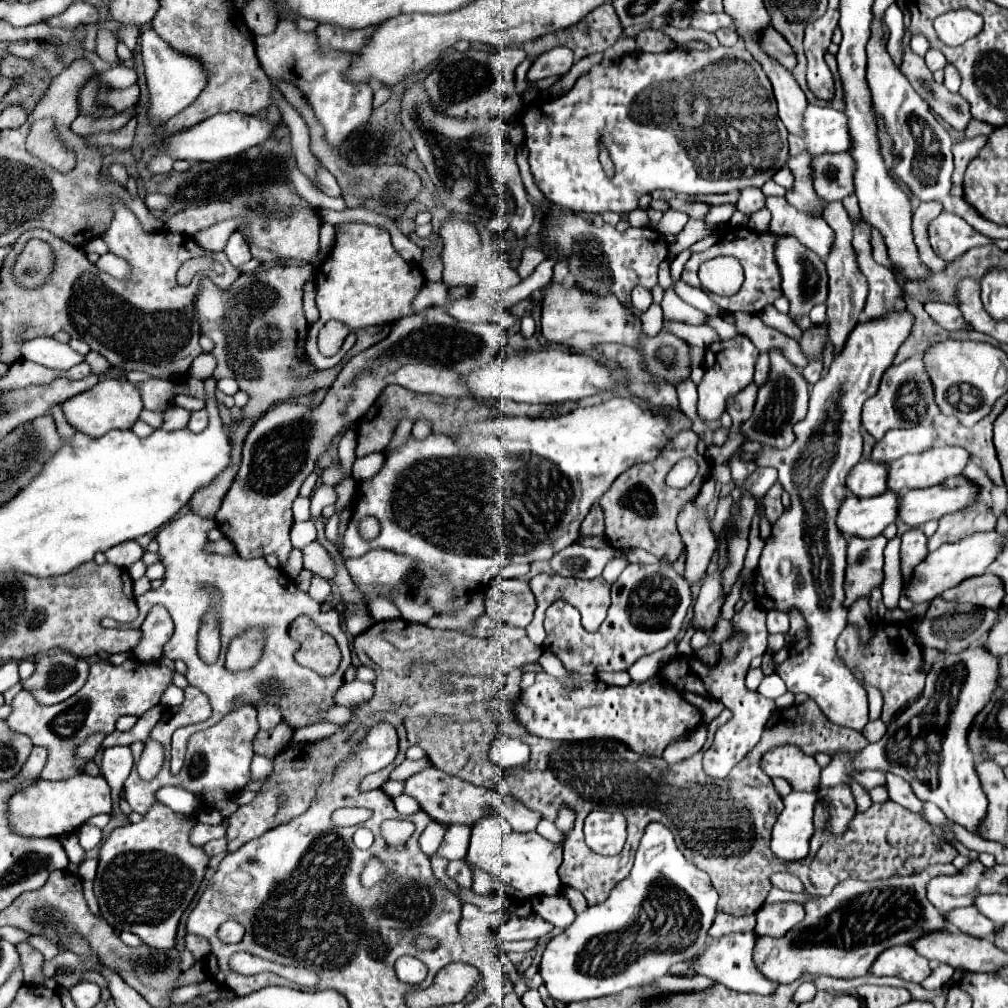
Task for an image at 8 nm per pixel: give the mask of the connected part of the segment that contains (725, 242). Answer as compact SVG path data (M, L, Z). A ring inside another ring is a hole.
M731 228L731 230L727 230L723 234L723 238L709 252L699 256L701 258L699 262L703 262L703 260L711 260L711 258L715 258L719 254L731 254L745 268L745 282L743 282L741 290L735 296L731 296L731 308L725 308L725 310L755 314L755 312L761 312L765 306L773 304L773 300L777 300L781 296L779 268L775 266L775 260L773 260L773 244L775 244L773 234L753 232L749 228Z

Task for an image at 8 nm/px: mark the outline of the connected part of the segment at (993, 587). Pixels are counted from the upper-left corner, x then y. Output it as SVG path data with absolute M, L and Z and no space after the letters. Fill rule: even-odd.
M983 574L983 576L975 576L975 578L967 578L963 580L959 586L947 590L947 594L943 594L945 600L957 600L957 602L971 602L971 604L979 604L979 606L987 606L989 610L993 610L997 614L997 618L993 622L998 620L999 604L1003 602L1005 598L1005 590L1003 590L1003 582L995 576L995 574Z

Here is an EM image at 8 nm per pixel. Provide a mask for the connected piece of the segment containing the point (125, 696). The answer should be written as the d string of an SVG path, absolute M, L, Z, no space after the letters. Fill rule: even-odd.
M131 658L121 666L113 666L105 660L93 662L89 670L89 678L85 686L71 698L55 706L39 706L27 690L21 690L11 702L11 714L7 724L13 732L25 734L37 746L45 746L49 750L49 760L45 770L41 772L43 780L63 780L83 772L85 762L75 758L73 750L81 744L89 734L105 732L111 734L115 730L115 722L125 716L141 716L155 704L159 704L161 694L173 684L173 670L165 662L141 662ZM139 664L139 666L127 666Z

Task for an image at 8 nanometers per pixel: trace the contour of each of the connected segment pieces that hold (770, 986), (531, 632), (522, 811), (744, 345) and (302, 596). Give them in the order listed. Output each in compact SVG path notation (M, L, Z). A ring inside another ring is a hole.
M747 930L747 932L735 932L735 934L725 934L719 938L711 938L711 942L697 954L695 962L691 962L691 970L695 970L695 974L705 976L717 984L725 984L731 990L737 992L751 992L751 994L771 994L771 990L775 990L775 982L769 982L767 978L763 978L753 962L751 962L751 950L755 944L755 930Z
M539 574L535 578L529 580L529 586L531 586L531 592L535 594L535 602L537 602L537 608L535 608L535 616L533 616L533 622L525 628L527 630L527 636L531 642L535 642L537 646L543 644L543 616L545 616L545 608L555 602L555 600L565 600L565 602L571 602L573 606L579 606L579 612L585 620L585 628L589 632L595 632L601 622L605 620L607 616L607 608L609 608L609 584L603 580L603 578L593 578L593 580L577 580L577 578L563 578L563 576L557 576L557 574Z
M427 766L425 770L413 774L409 780L405 780L405 794L413 796L421 810L427 812L433 820L451 826L451 824L467 824L473 826L477 820L493 814L501 814L515 832L531 832L537 828L537 824L543 820L543 814L529 808L523 800L519 800L513 794L499 794L493 788L483 788L475 786L471 782L465 782L457 776L451 776L435 766Z
M737 336L733 340L727 342L719 342L707 348L707 356L705 356L705 376L703 382L699 384L699 400L697 400L697 414L703 420L717 420L721 416L721 412L725 412L725 402L729 398L729 394L737 394L739 390L743 390L747 384L751 384L753 380L753 366L757 360L757 348L753 346L753 342L747 336Z
M187 510L179 516L175 516L169 524L165 524L157 534L159 558L167 568L165 578L163 578L163 586L151 589L137 598L139 610L137 620L133 620L129 624L119 624L115 620L105 618L101 622L105 628L119 628L119 626L121 628L139 628L139 624L145 620L151 606L156 604L163 604L175 622L175 634L163 646L163 656L169 660L183 660L187 664L189 670L187 670L185 678L189 680L191 686L195 686L197 690L207 694L213 714L205 722L183 726L183 728L175 730L173 748L171 748L171 772L173 774L177 774L183 766L187 740L191 738L191 734L217 724L219 718L223 718L223 714L229 712L229 704L257 704L263 700L275 702L275 704L279 704L279 708L283 712L283 720L285 720L285 714L291 712L291 706L293 706L293 714L287 714L287 724L291 728L301 728L301 726L311 724L315 720L315 716L319 716L323 710L327 710L329 706L335 704L333 694L341 688L343 672L351 664L349 640L341 628L339 614L337 612L321 614L321 604L315 602L311 596L307 596L307 592L301 592L299 588L295 588L291 584L291 578L287 578L285 572L281 572L279 568L275 568L275 570L267 568L265 558L243 560L239 556L227 558L227 556L219 556L213 552L205 552L207 544L209 544L207 532L215 526L217 524L213 520L201 518L193 510ZM209 610L213 610L217 614L221 642L229 642L235 634L243 632L247 626L253 626L253 624L265 628L267 648L263 652L263 658L259 660L259 664L253 670L245 670L245 672L225 670L225 666L223 666L225 644L223 644L221 656L215 664L205 664L199 658L197 636L199 636L202 618ZM301 614L311 616L323 632L331 634L337 640L343 660L341 660L335 674L319 676L317 672L311 672L295 662L295 658L293 658L295 640L289 636L287 630L289 630L289 624Z

